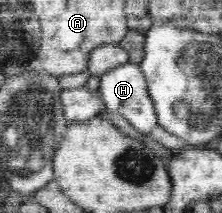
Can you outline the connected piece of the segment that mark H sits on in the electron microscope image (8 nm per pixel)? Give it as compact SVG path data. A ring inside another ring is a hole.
M124 63L104 74L98 89L108 112L116 112L138 128L141 133L149 133L157 125L157 114L150 98L141 65Z

